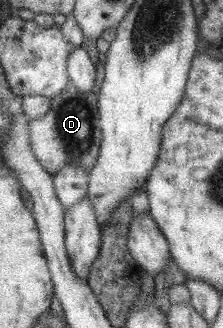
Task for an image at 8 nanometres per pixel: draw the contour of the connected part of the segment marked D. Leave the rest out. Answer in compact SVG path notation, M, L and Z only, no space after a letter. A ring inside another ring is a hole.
M72 82L51 99L51 107L44 117L29 120L30 141L36 159L53 176L65 165L82 167L88 172L99 156L103 140L100 127L99 99L92 91L82 93Z

